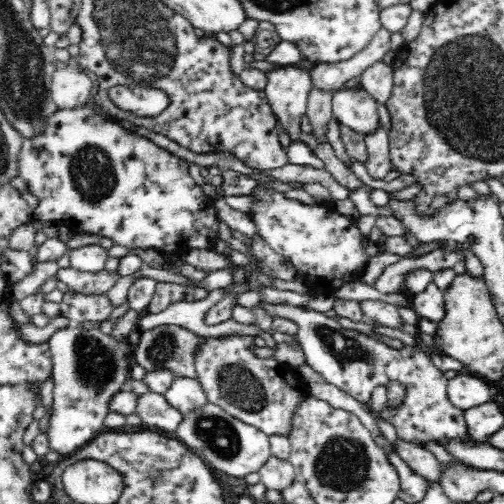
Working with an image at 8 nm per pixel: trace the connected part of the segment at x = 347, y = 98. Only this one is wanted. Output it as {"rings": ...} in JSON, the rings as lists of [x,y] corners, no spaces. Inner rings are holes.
{"rings":[[[340,88],[334,91],[332,111],[340,125],[363,135],[379,126],[377,101],[364,88]]]}

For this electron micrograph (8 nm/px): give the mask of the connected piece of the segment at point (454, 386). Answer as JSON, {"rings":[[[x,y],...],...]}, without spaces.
{"rings":[[[460,372],[446,382],[446,396],[452,405],[465,411],[473,406],[490,402],[492,400],[491,388],[492,386],[481,378]]]}

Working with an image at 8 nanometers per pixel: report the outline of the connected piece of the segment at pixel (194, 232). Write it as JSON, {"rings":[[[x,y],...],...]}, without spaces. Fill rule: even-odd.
{"rings":[[[91,104],[79,105],[72,109],[57,109],[46,121],[46,127],[42,134],[34,134],[34,140],[23,138],[21,150],[18,152],[16,174],[20,176],[26,184],[28,184],[29,192],[38,198],[38,206],[34,208],[31,215],[32,222],[52,222],[56,224],[65,224],[73,234],[88,233],[96,234],[96,236],[104,236],[114,240],[114,244],[126,246],[130,252],[134,252],[136,248],[153,248],[160,252],[163,256],[168,253],[181,255],[183,251],[189,250],[213,250],[215,242],[219,240],[219,222],[215,207],[215,201],[204,191],[200,189],[188,172],[189,164],[180,159],[178,156],[171,154],[168,150],[156,146],[152,140],[138,136],[134,130],[122,128],[118,121],[110,115],[106,118],[98,116],[94,112]]]}

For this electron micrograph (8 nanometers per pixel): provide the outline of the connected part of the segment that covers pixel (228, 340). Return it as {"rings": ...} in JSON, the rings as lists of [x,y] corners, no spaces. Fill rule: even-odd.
{"rings":[[[232,334],[230,336],[198,336],[198,344],[194,348],[195,371],[198,382],[202,385],[208,401],[221,406],[228,414],[238,420],[259,428],[264,434],[281,434],[287,436],[292,422],[294,406],[304,400],[307,394],[294,377],[289,366],[278,363],[274,358],[258,358],[254,352],[253,334]]]}

